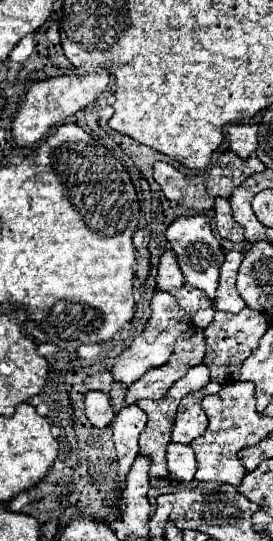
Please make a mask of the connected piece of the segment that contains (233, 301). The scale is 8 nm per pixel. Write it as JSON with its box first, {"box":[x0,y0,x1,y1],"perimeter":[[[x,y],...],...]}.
{"box":[214,250,246,314],"perimeter":[[[234,250],[226,252],[226,260],[220,266],[220,284],[214,300],[214,308],[218,312],[238,314],[246,306],[236,290],[236,274],[238,274],[240,262],[242,262],[242,252],[234,252]]]}

